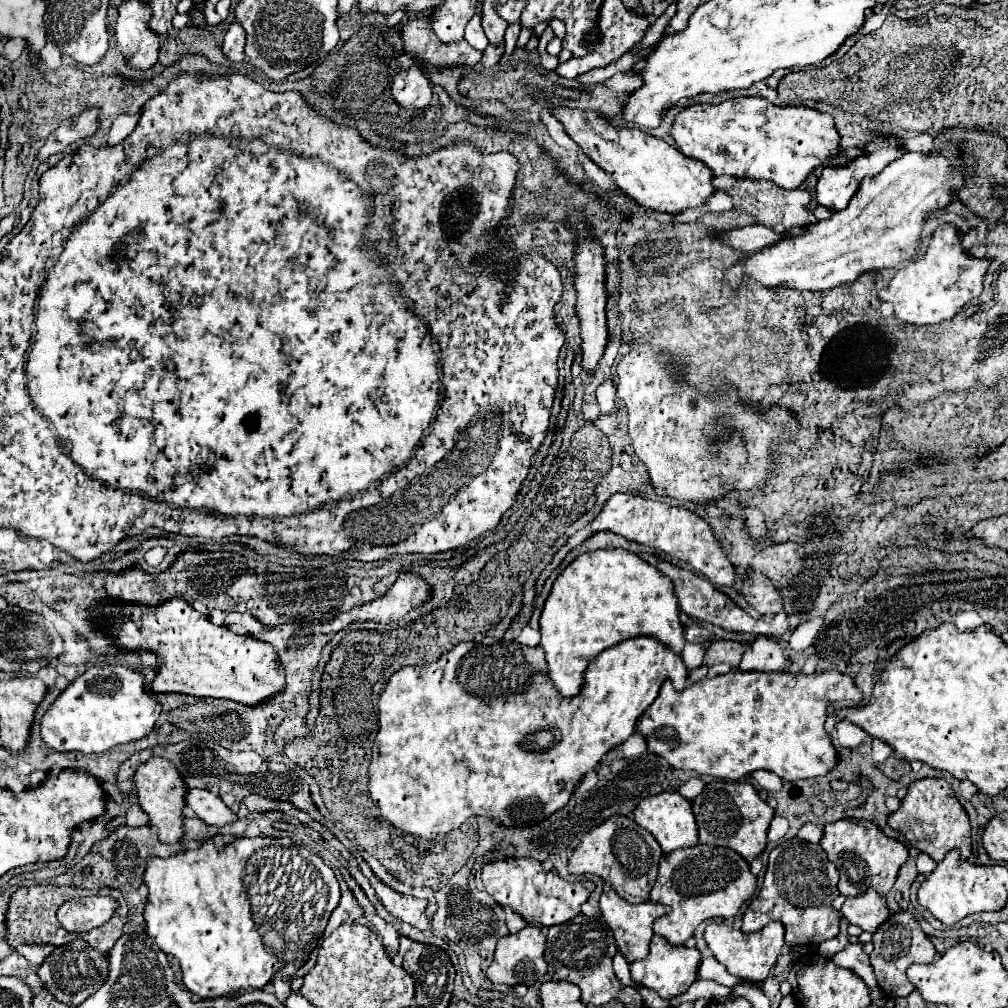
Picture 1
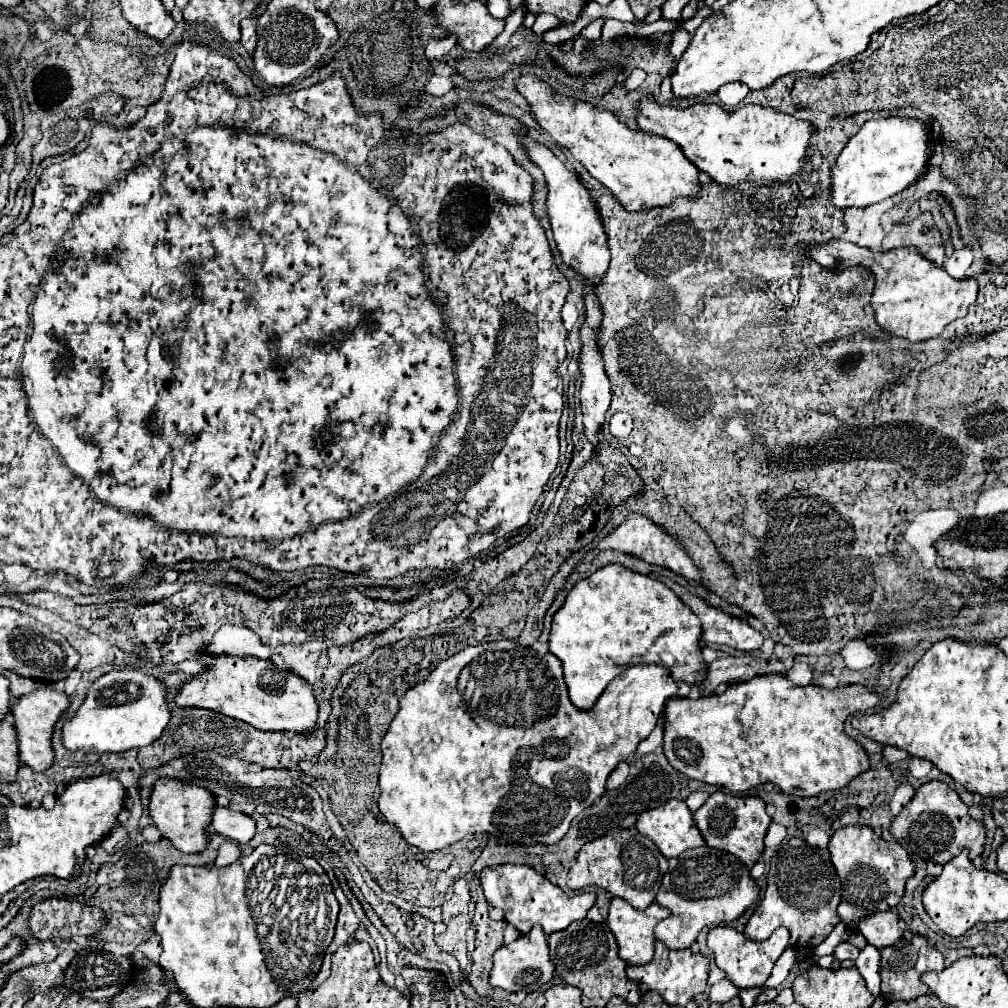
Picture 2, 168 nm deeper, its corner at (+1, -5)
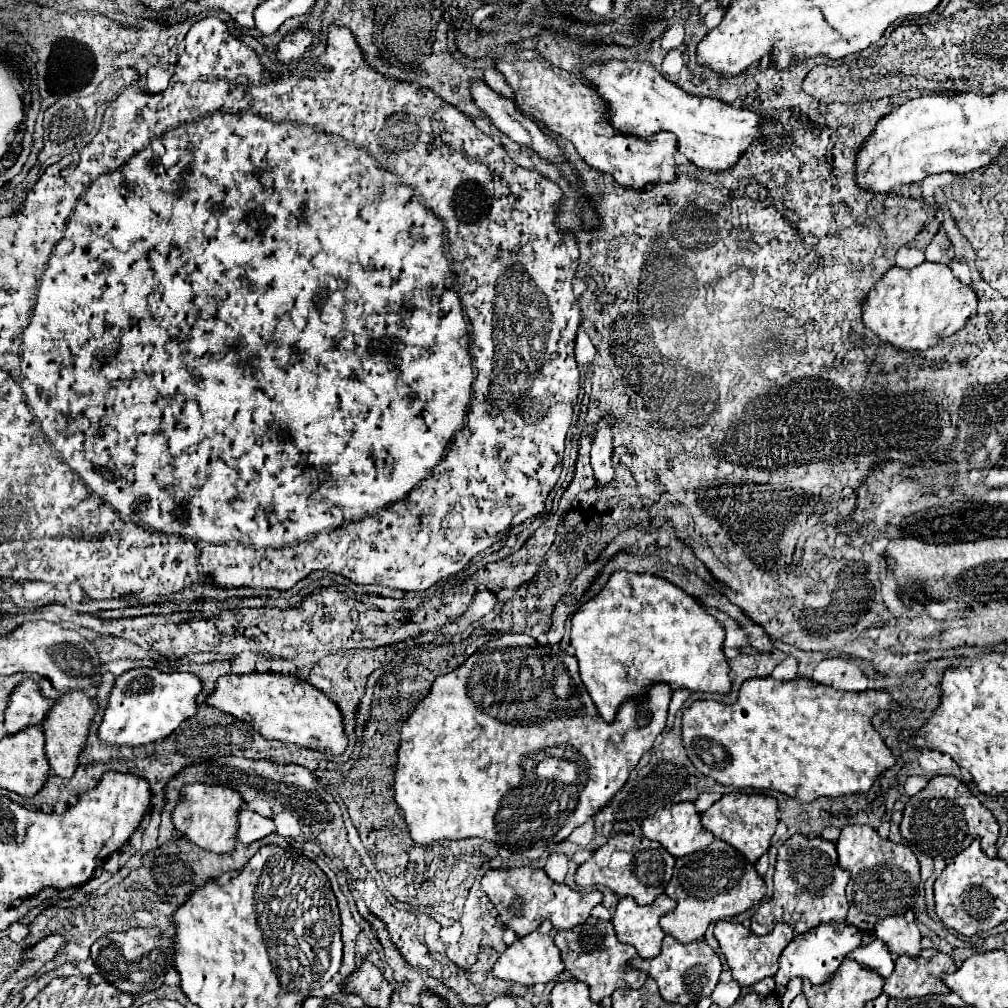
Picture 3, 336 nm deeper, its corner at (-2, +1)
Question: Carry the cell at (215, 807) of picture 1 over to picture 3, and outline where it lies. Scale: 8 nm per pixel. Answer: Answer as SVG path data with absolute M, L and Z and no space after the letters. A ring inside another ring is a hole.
M248 809L240 811L240 815L238 815L238 839L244 845L250 845L250 843L274 833L274 831L276 831L276 825L272 819L262 817L256 811L248 811Z

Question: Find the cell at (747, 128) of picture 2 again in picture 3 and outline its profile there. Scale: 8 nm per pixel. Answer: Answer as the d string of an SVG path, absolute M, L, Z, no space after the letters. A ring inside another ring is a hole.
M612 59L602 63L586 63L580 67L580 73L588 85L596 89L600 99L608 103L608 121L620 133L646 139L654 133L670 131L676 135L678 153L702 169L730 169L746 151L746 147L760 137L762 119L754 111L746 107L738 109L718 99L690 95L682 87L662 77L648 61Z

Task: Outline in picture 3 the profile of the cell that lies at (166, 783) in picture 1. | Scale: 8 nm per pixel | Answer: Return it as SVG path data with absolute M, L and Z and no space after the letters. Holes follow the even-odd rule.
M192 783L182 789L182 799L172 813L174 827L194 845L212 851L212 853L228 853L236 847L236 827L238 827L238 813L244 805L240 793L220 785L204 785Z

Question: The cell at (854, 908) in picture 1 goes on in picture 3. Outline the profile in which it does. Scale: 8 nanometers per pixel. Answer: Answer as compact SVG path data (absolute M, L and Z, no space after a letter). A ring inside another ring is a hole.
M894 915L894 917L884 917L876 923L874 929L876 937L882 939L894 957L908 955L908 957L918 957L922 947L920 947L920 929L916 923L908 923L904 915Z

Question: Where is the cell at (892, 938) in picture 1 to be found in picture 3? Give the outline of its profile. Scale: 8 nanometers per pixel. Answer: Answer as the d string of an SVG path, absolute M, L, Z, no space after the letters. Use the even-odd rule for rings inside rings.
M924 949L918 959L898 957L894 973L886 979L884 993L896 999L924 997L928 993L950 993L942 983L944 973L954 973L956 965L950 955L938 949Z

